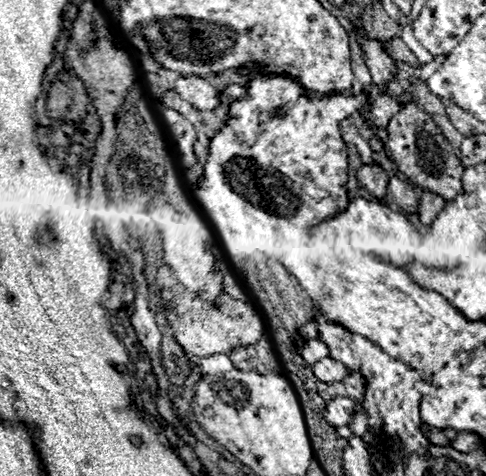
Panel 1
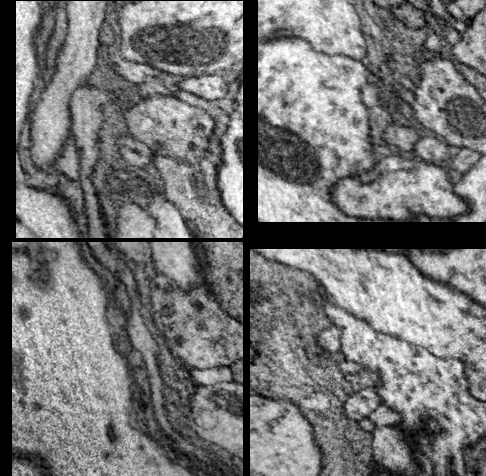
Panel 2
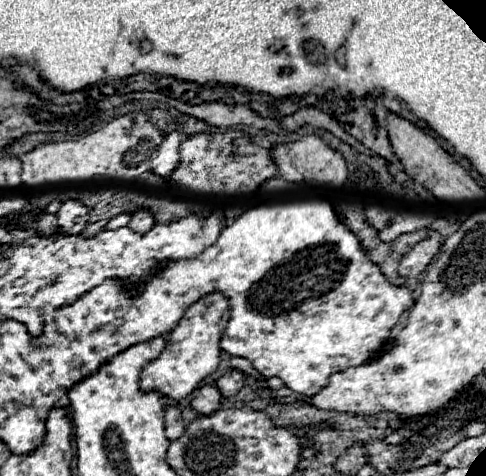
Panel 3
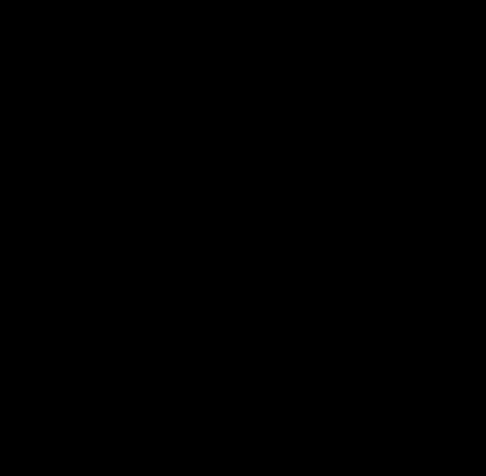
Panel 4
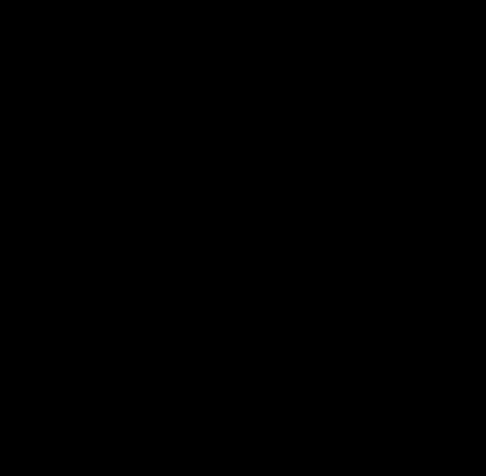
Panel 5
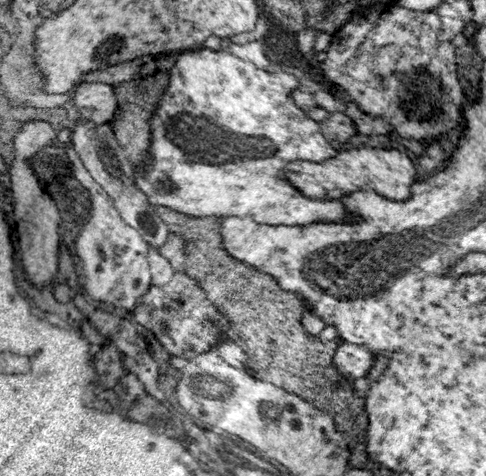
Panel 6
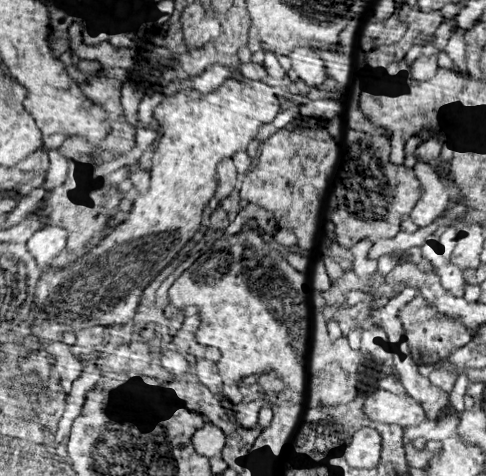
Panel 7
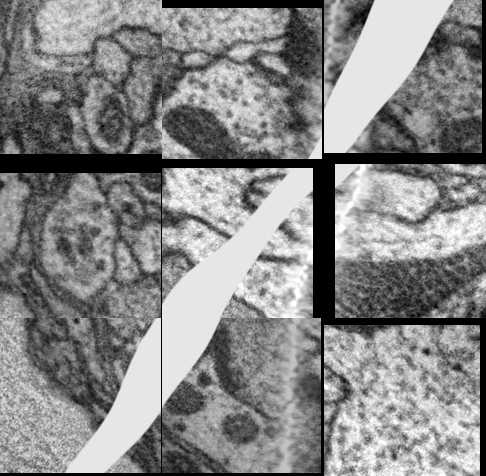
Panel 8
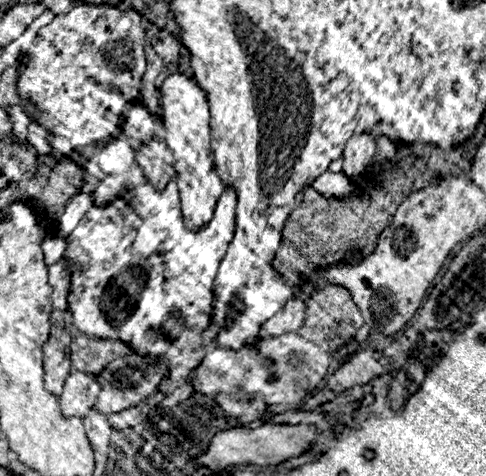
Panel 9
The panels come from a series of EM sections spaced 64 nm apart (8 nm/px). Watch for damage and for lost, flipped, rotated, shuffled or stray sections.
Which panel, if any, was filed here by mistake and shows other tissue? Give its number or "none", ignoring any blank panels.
7

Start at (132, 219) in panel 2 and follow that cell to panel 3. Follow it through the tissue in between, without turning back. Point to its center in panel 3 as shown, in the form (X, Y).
(313, 161)

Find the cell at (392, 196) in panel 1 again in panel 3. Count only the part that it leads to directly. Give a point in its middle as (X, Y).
(208, 399)

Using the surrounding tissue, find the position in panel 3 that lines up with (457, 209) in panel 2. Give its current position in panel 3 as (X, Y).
(138, 387)

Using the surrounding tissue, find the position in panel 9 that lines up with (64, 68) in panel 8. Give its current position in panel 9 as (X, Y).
(99, 435)

